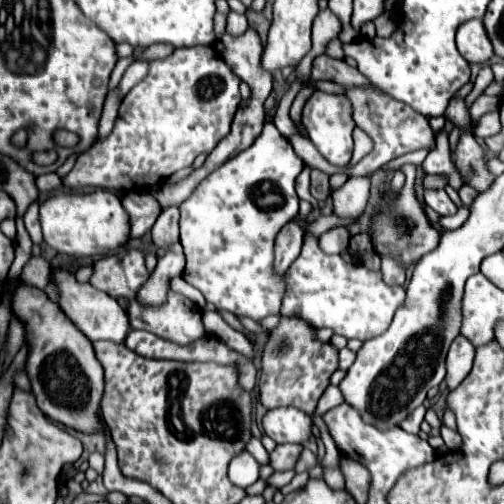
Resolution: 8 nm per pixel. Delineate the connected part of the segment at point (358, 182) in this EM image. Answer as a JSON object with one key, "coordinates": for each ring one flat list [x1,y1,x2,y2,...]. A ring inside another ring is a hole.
{"coordinates":[[350,177,344,187,332,193,332,209,334,215,342,219,356,219,370,197,370,177]]}

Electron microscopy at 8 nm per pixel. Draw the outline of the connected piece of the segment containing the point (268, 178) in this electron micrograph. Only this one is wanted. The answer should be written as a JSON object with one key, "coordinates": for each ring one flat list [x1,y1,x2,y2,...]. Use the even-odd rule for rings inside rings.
{"coordinates":[[266,123,262,135,248,149,238,153,220,169,212,171,180,205,180,243,186,255,184,281,194,285,216,309,224,309,256,321,264,319,266,315,280,313,286,285,282,283,282,275,274,275,272,271,274,239,278,231,298,215,294,179,302,169,304,163,294,153,290,141,280,135,274,123]]}

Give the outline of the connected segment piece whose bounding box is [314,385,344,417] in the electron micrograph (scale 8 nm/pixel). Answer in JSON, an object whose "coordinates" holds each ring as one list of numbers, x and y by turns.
{"coordinates":[[330,385,330,387,324,391,324,395,320,397,318,407,316,407,316,411,314,411,314,417,322,417,326,411,330,411,330,409,342,405,342,403,344,403,342,391,338,389,338,386]]}

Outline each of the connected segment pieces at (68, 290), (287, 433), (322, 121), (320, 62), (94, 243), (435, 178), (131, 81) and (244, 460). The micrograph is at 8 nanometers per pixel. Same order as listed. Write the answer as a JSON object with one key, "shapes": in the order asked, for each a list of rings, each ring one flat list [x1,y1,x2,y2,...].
{"shapes":[[[54,269,54,275,50,275,50,281,58,287,58,305,62,307,62,311,68,315,68,319,90,339,90,341,114,341,114,343,122,343,130,331,130,323,128,323,128,315,124,313,124,309,118,305,116,299,112,299,110,295,106,295,104,291,94,289,90,283,78,283,74,273,66,271,66,269]],[[278,407,262,419,264,433,282,443,306,443,312,437,312,417,296,407]],[[316,91,304,105,302,109,302,123,306,125,308,137,312,139,312,143,318,147,318,151,332,163,332,165,340,165,346,167,352,159,352,131,356,127,354,119,352,119,352,105,348,101,348,97,344,95,330,95,324,91]],[[320,55,312,63,312,79,314,81,334,81,342,87,370,87,372,83,354,67,348,67,344,59,332,59,328,55]],[[106,189,94,193,56,193,40,205,40,225,44,241,58,253,70,257,102,259,116,253,130,239,130,217,120,203,120,197]],[[426,175,423,180,423,188,426,189,442,189,448,184,447,177,443,175]],[[136,59,124,73,122,81,120,81,120,91,122,95,126,95,138,81,142,81,148,75,148,61,146,59]],[[242,451,242,455,236,455,230,461,230,481,236,483,238,487,246,489,254,481,258,481,258,467,260,467,260,463,252,455,246,455]]]}

